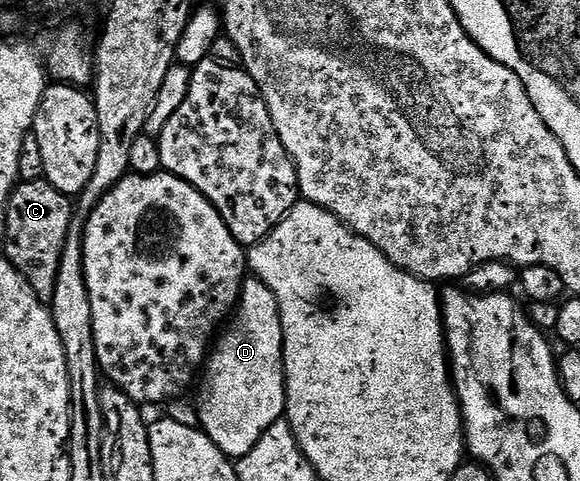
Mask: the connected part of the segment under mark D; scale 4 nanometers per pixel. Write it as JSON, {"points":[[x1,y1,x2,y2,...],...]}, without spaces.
{"points":[[244,278,233,318,210,348,198,387,199,426,232,461,249,453,266,430,284,418,287,386,283,372,281,309,277,297,273,297,273,289,260,279]]}

